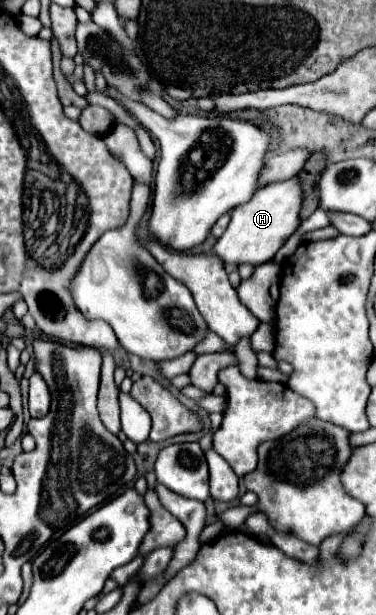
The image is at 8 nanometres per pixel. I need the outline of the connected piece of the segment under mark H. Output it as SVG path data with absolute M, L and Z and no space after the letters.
M287 179L287 181L277 181L277 183L269 183L261 189L255 191L255 195L243 203L243 205L237 205L233 211L231 211L231 223L225 231L225 235L221 235L217 239L217 243L213 245L213 255L217 255L225 265L243 265L243 263L249 263L249 265L261 265L261 263L267 263L275 257L275 253L279 251L279 247L289 239L289 235L299 227L299 209L301 209L301 189L299 189L299 181L297 179Z

